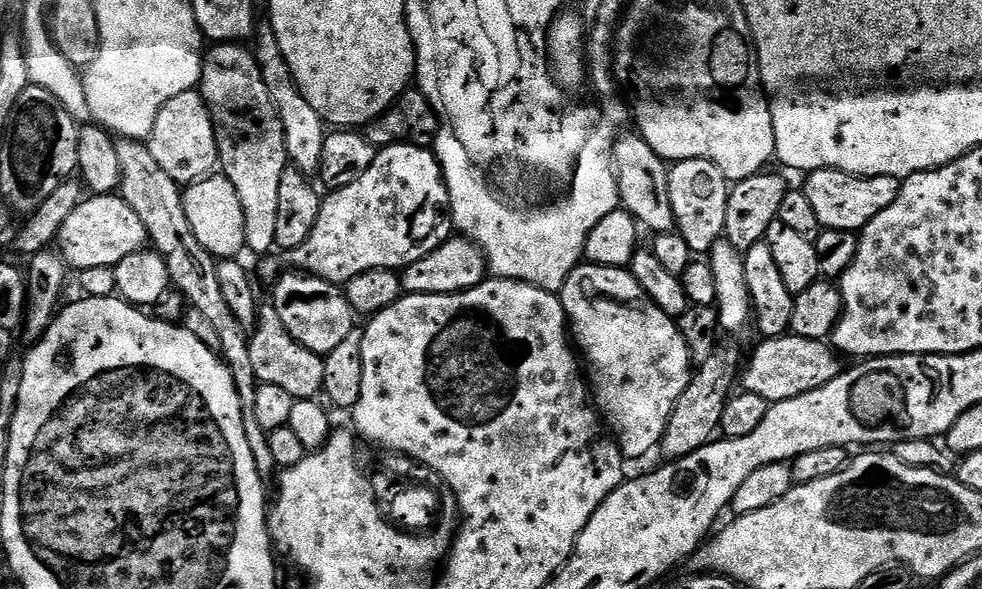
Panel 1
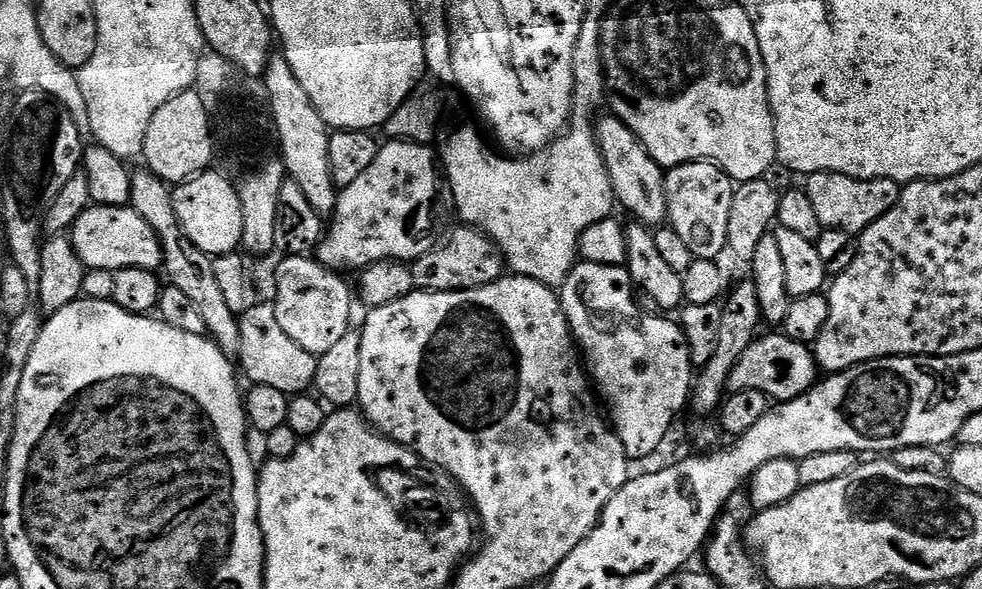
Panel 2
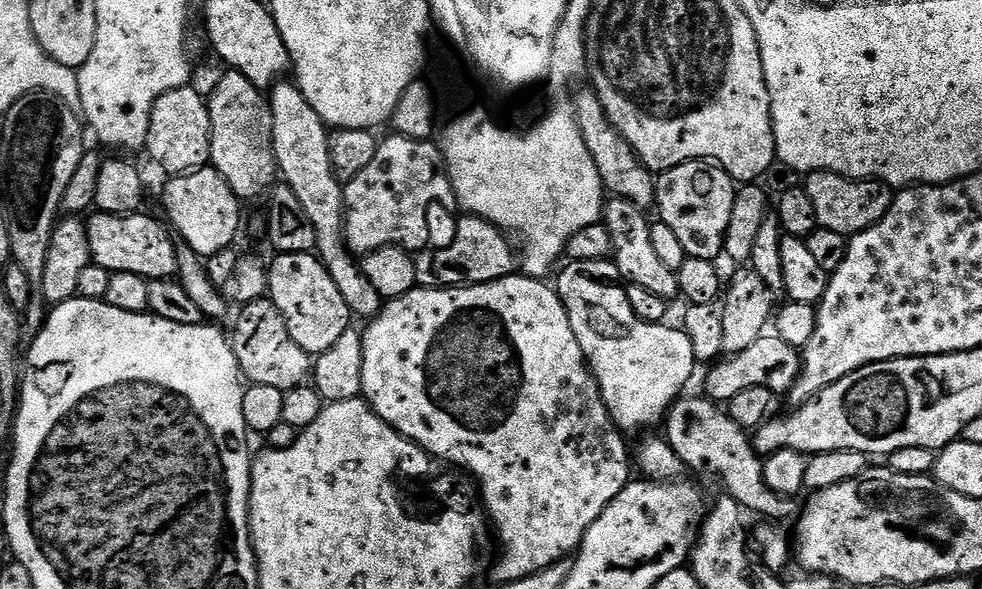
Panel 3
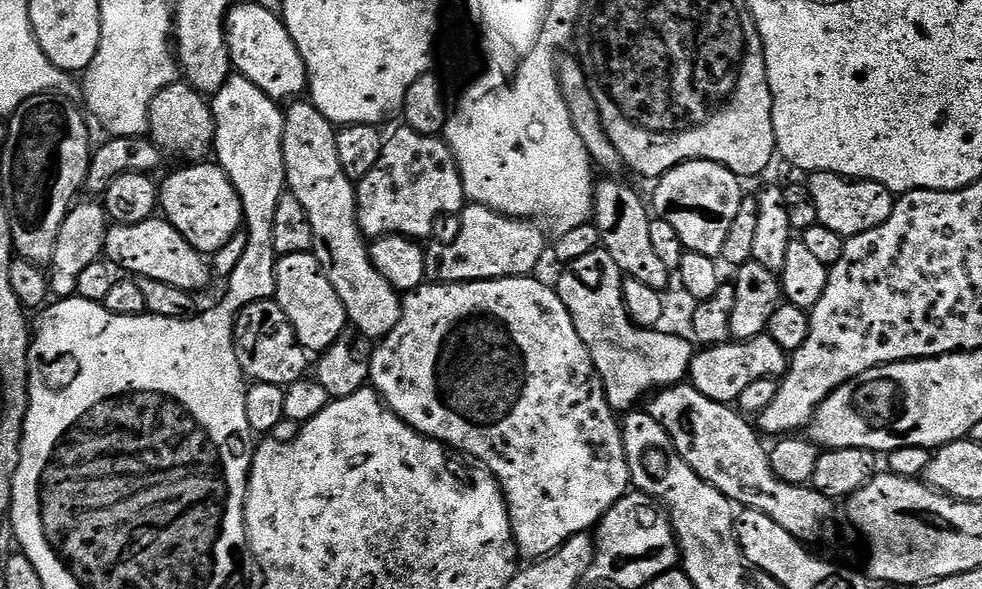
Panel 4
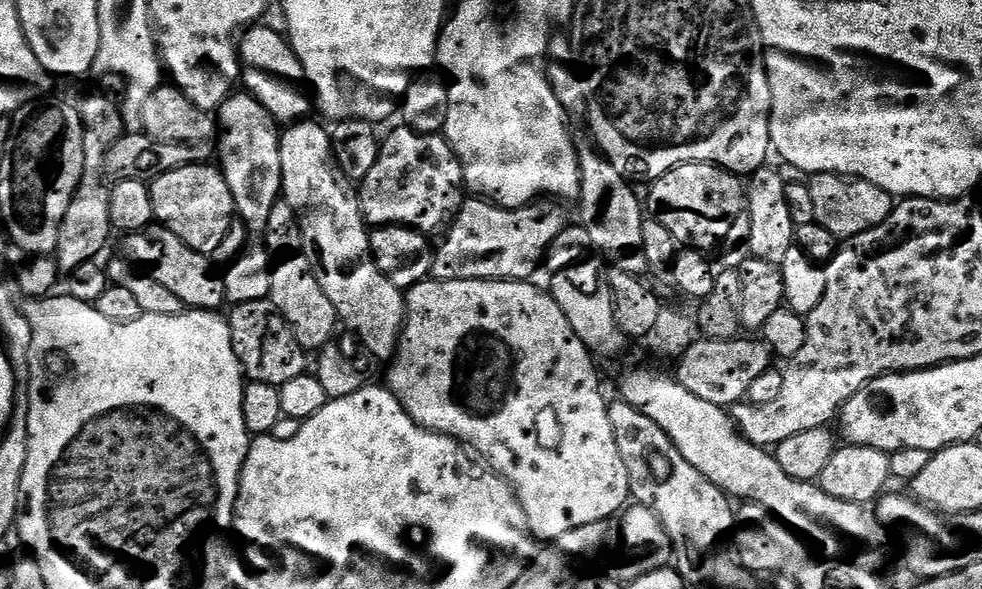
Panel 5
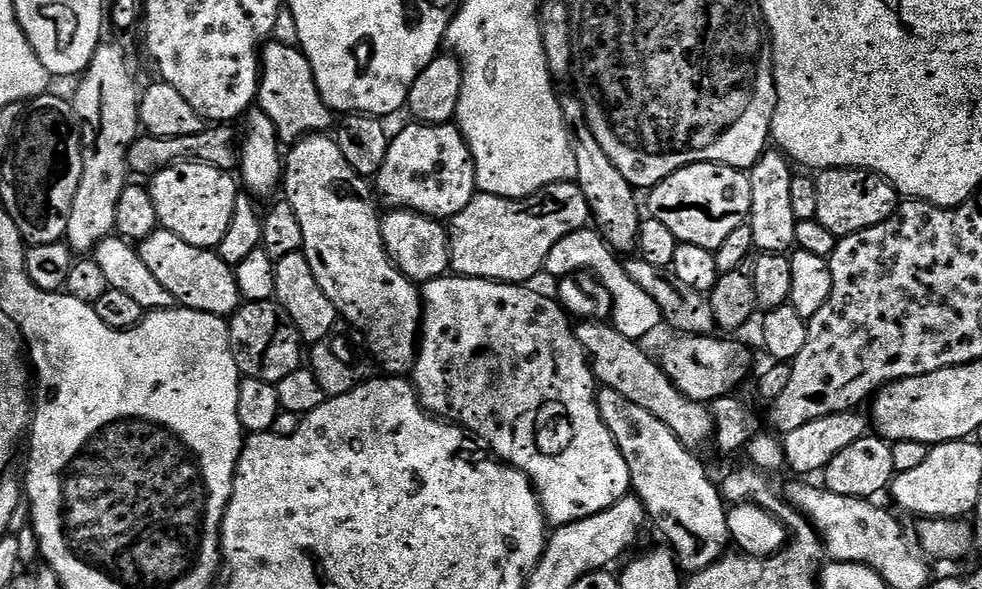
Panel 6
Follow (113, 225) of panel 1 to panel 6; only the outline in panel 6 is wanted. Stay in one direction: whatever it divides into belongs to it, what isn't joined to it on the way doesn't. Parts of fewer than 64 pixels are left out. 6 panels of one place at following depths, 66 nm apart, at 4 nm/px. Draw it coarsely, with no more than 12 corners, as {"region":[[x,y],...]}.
{"region":[[154,231],[138,251],[179,307],[225,318],[242,299],[219,251]]}

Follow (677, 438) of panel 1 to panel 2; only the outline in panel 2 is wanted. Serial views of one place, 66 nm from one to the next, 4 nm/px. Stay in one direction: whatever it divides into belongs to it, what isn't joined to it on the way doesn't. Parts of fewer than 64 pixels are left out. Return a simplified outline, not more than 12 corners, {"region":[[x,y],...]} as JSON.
{"region":[[752,279],[727,293],[714,358],[690,393],[700,416],[713,415],[728,376],[762,324]]}

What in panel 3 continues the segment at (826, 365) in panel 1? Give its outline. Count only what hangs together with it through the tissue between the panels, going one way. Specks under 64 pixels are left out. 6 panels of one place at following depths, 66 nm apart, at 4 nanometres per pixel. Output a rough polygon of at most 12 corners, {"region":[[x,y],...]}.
{"region":[[765,334],[713,363],[707,399],[727,402],[750,386],[792,391],[801,353]]}

